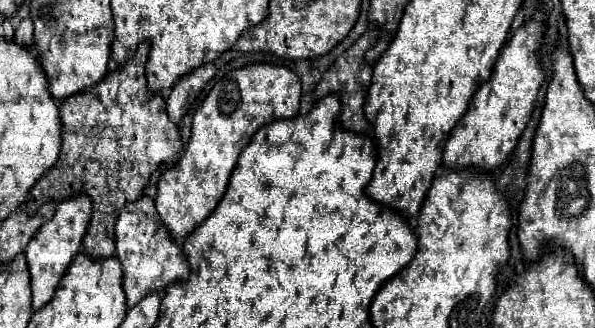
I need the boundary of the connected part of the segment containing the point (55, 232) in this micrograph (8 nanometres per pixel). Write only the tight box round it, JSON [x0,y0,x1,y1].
[25,195,91,311]

